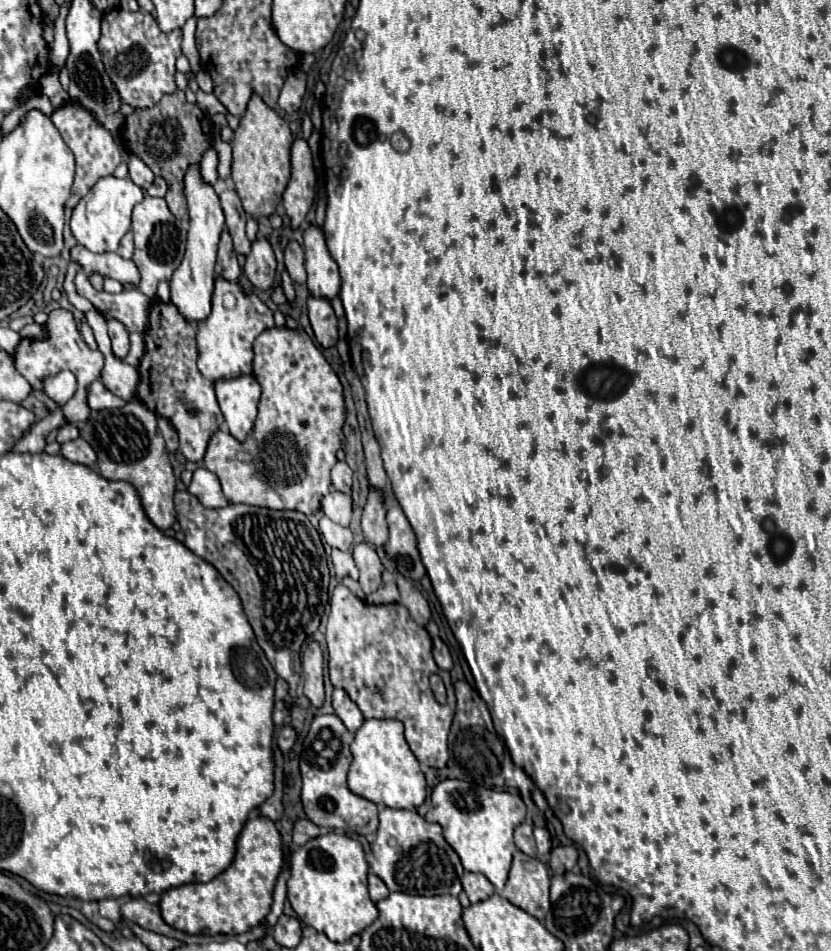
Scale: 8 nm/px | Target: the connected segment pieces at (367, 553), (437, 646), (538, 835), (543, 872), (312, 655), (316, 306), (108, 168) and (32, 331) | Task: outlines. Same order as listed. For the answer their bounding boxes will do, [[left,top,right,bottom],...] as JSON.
[[354,544,384,594],[434,638,452,670],[534,828,550,854],[502,850,550,922],[302,642,324,708],[308,298,338,348],[52,102,122,208],[20,324,46,340]]

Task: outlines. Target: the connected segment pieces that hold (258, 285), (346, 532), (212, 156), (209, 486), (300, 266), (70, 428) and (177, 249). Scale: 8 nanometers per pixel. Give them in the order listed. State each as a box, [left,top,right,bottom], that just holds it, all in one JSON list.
[[244,240,276,292],[320,516,352,550],[200,148,218,186],[188,468,228,508],[284,240,306,284],[56,424,80,444],[132,196,186,298]]

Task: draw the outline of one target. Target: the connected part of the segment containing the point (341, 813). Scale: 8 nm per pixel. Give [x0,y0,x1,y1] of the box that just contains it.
[300,716,378,834]

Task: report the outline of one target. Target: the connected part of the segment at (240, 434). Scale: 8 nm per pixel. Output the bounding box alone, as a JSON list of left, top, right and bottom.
[214,376,258,442]

